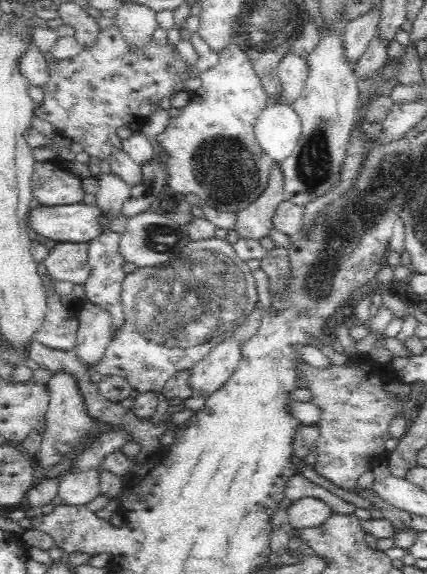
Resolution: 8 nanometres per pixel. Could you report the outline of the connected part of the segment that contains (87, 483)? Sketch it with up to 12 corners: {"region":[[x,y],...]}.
{"region":[[99,468],[62,475],[58,496],[85,506],[100,494]]}

